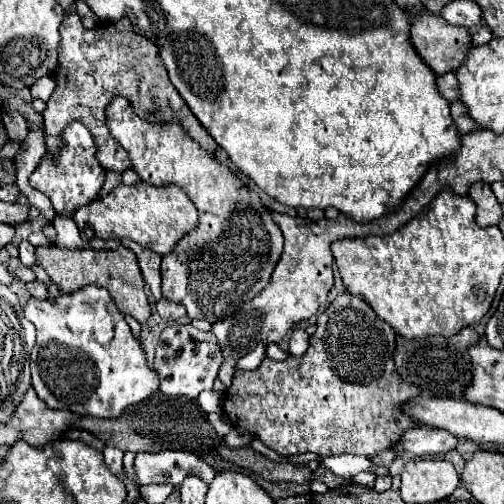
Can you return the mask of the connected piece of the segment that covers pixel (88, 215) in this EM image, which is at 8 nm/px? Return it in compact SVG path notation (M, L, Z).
M145 182L135 186L119 186L111 194L93 200L87 206L81 206L73 216L79 232L87 228L93 230L95 238L111 240L111 238L129 238L143 248L149 248L161 256L173 252L177 240L187 236L197 228L197 210L193 202L179 192L177 186L157 188Z

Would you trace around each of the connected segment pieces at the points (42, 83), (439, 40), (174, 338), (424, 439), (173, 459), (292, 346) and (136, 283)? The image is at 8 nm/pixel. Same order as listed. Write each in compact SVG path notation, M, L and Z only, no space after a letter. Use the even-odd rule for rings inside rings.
M49 76L49 78L41 78L41 80L37 80L29 90L31 90L31 96L33 98L39 98L39 100L43 100L43 102L47 102L49 100L49 96L51 96L51 92L53 92L53 78Z
M417 16L411 22L411 44L423 62L439 76L457 70L471 48L469 32L447 24L441 16Z
M169 324L159 338L153 368L159 376L159 390L165 396L185 396L197 398L203 390L213 388L219 366L223 364L221 350L217 348L217 338L211 332L195 330L191 324Z
M419 424L401 436L401 444L407 452L419 458L437 458L457 448L459 438L447 430Z
M181 450L137 454L133 462L133 470L135 470L135 480L141 486L173 484L177 488L189 474L199 476L207 484L215 478L215 470L205 460Z
M293 330L289 340L289 354L291 356L303 356L309 348L309 336L305 330Z
M57 246L53 248L37 248L35 252L37 256L37 264L49 274L49 278L59 286L61 292L73 292L79 288L85 288L89 284L97 284L101 288L107 288L113 302L117 304L117 308L123 314L133 316L139 324L145 324L149 320L149 302L147 296L143 292L143 278L141 278L141 270L137 264L135 254L125 248L119 246L115 252L113 250L59 250Z

